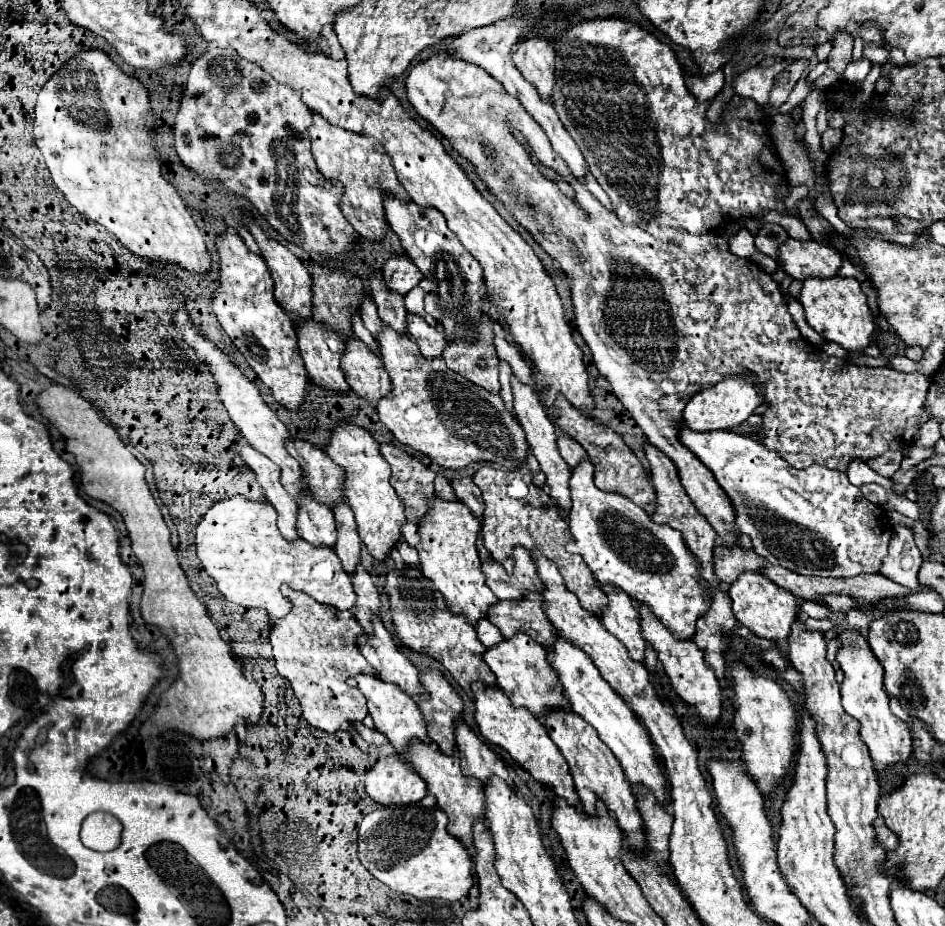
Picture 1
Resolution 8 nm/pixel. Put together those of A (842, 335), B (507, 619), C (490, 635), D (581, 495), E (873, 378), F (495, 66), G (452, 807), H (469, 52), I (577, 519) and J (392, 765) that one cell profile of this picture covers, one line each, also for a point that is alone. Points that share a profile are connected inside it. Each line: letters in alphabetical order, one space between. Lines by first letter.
A
B
C
D I
E
F H
G
J

